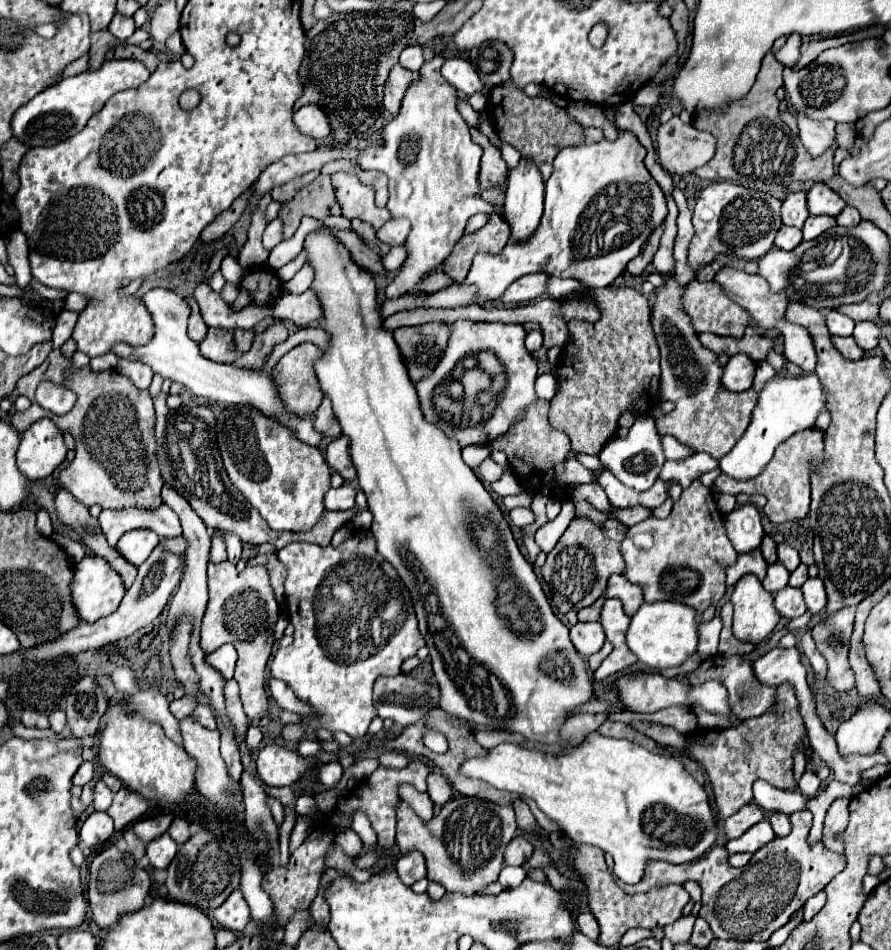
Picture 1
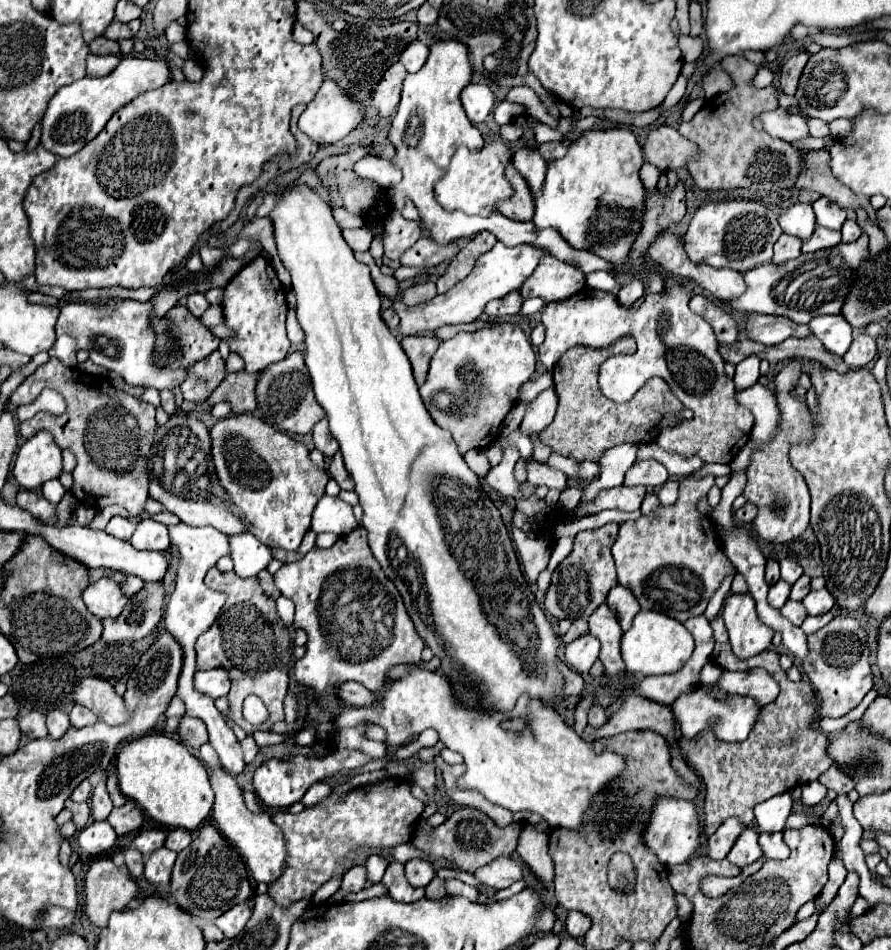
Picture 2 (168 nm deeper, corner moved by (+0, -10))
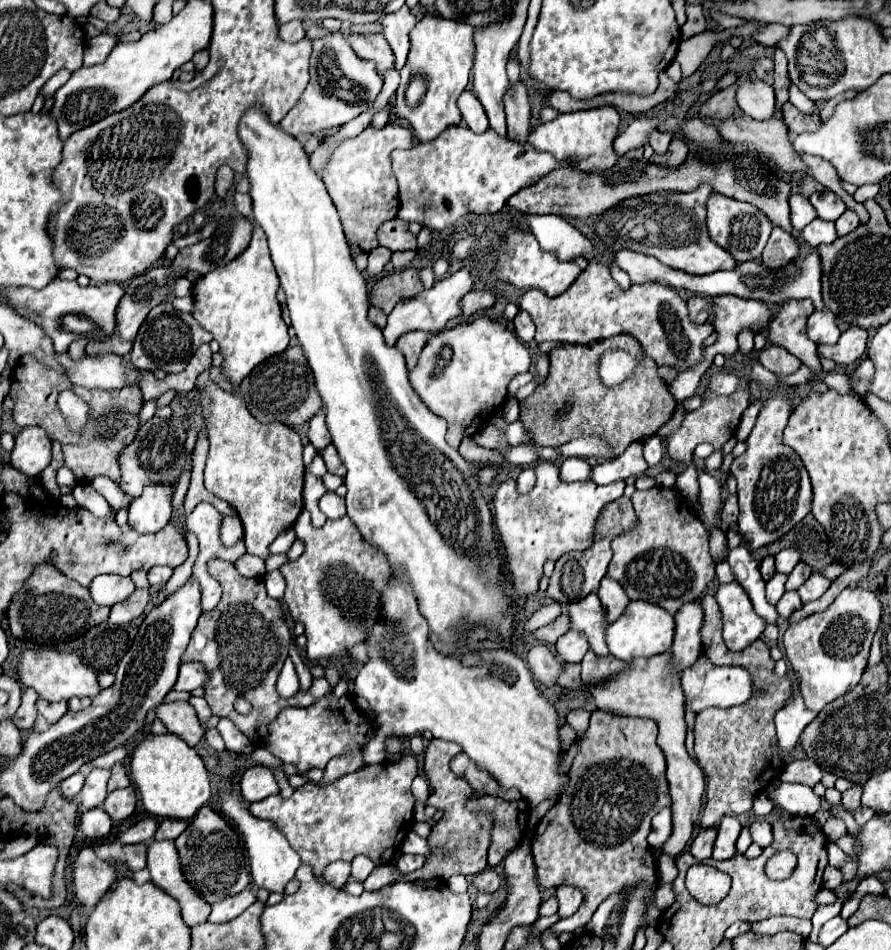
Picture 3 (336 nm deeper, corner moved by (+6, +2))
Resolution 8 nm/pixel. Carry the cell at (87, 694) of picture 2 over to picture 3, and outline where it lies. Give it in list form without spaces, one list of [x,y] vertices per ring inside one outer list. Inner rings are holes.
[[[27,648],[17,658],[17,678],[21,686],[33,688],[47,702],[59,702],[61,698],[69,700],[73,696],[95,698],[101,692],[101,688],[97,686],[97,674],[89,666],[85,666],[75,652]]]

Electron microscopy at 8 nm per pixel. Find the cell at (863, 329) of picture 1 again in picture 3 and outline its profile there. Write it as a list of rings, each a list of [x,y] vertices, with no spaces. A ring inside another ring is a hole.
[[[851,326],[841,334],[835,346],[817,346],[817,356],[829,358],[841,366],[851,366],[863,356],[865,348],[867,348],[867,330]]]

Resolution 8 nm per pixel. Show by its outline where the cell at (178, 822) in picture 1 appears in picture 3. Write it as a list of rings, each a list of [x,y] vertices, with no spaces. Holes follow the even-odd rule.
[[[163,820],[155,832],[155,840],[175,840],[185,828],[187,828],[189,822],[185,820]]]

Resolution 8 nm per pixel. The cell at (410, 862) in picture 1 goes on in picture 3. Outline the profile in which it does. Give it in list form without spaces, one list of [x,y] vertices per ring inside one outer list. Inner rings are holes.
[[[401,854],[399,858],[397,858],[397,870],[401,870],[401,872],[415,872],[415,870],[419,870],[421,866],[423,866],[423,862],[425,862],[425,856],[415,856],[415,854]]]

